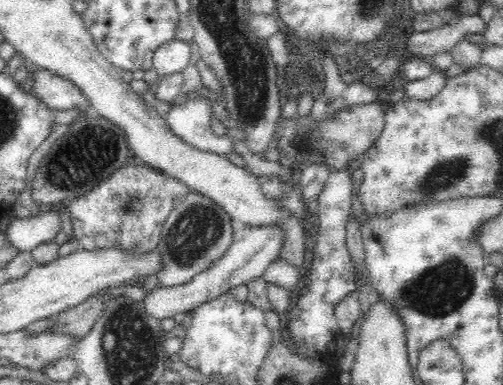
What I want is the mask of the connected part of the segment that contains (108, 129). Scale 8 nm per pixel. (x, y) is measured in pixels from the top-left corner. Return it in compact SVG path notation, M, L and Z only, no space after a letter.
M95 115L94 119L73 121L69 128L63 137L55 139L31 181L32 200L41 209L85 195L132 160L123 129L115 126L115 123Z

